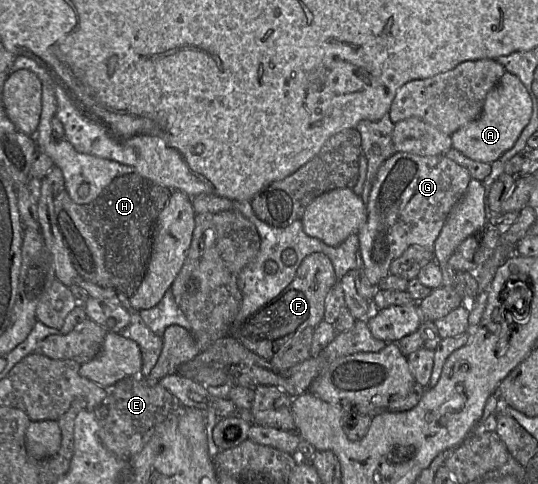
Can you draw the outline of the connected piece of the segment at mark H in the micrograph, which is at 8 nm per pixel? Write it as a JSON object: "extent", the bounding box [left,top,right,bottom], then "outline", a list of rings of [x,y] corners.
{"extent":[53,173,172,298],"outline":[[[131,173],[115,178],[93,202],[86,205],[78,205],[74,203],[69,197],[66,189],[61,191],[59,194],[55,195],[53,203],[54,203],[57,230],[60,234],[62,242],[65,248],[67,249],[70,260],[73,266],[75,267],[75,270],[77,271],[78,275],[85,281],[91,282],[100,287],[115,289],[119,292],[122,292],[129,298],[132,297],[138,290],[139,286],[141,285],[141,282],[148,268],[154,244],[154,232],[156,228],[157,219],[161,211],[165,208],[170,198],[171,192],[172,192],[171,190],[157,185],[152,181],[141,177],[137,173]]]}

